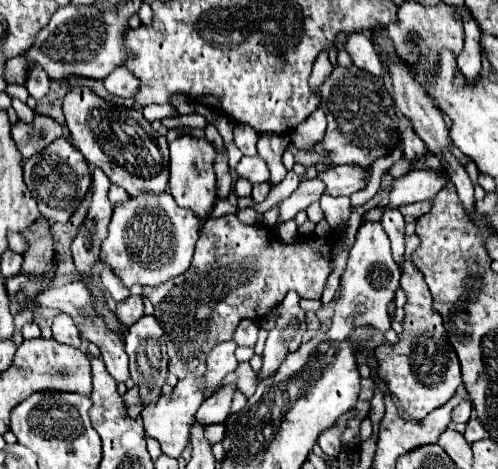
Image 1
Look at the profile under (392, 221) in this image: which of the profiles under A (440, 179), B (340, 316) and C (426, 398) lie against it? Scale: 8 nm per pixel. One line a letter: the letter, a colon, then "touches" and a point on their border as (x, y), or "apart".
A: touches (387, 209)
B: touches (390, 245)
C: touches (404, 253)

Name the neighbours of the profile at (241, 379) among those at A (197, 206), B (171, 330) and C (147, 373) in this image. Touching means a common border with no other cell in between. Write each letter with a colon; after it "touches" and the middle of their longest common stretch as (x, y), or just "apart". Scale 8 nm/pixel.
A: apart
B: apart
C: apart

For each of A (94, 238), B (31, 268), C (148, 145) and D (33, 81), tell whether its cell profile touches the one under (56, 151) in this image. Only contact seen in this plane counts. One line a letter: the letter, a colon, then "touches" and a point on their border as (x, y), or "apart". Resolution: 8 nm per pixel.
A: touches (92, 179)
B: touches (47, 218)
C: touches (79, 152)
D: apart

